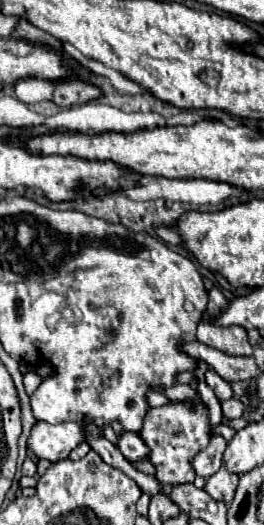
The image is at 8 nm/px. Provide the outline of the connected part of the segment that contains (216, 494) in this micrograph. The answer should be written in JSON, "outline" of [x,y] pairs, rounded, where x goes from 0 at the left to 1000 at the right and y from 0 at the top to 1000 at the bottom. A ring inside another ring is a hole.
{"outline":[[[837,884],[837,891],[830,891],[807,907],[792,907],[792,910],[777,914],[769,933],[777,933],[799,949],[867,960],[867,956],[883,952],[883,941],[890,941],[890,922],[875,918],[867,895]]]}

